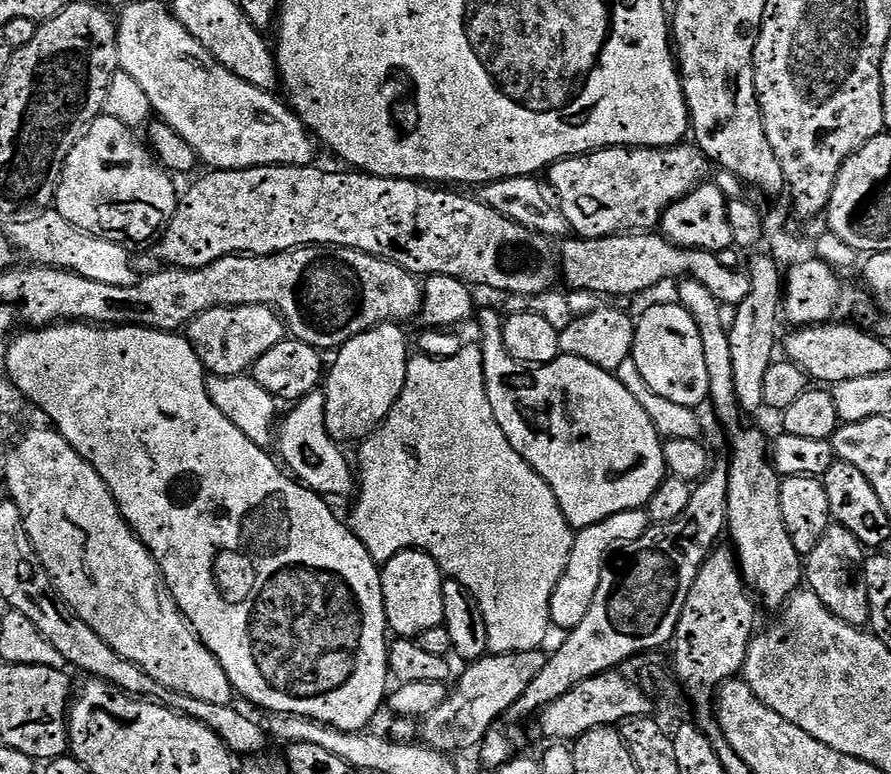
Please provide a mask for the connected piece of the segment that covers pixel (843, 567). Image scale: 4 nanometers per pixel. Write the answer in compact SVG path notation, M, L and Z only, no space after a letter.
M833 523L824 531L818 546L814 546L812 553L806 557L807 587L820 599L822 606L830 610L834 618L853 624L855 628L864 628L869 623L868 595L863 579L858 575L865 556L865 549L858 540L840 524Z

